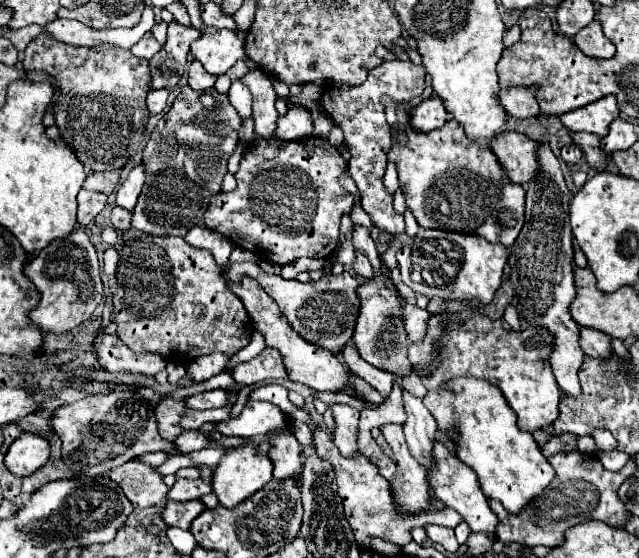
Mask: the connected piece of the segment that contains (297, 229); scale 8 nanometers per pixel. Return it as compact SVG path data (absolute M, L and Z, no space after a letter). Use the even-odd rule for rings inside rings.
M261 70L247 72L241 82L253 96L257 138L243 152L243 160L235 174L237 188L227 194L219 192L211 196L205 212L205 226L273 264L291 264L303 256L327 260L337 248L341 218L351 214L357 204L357 196L349 194L339 184L347 168L345 160L325 138L311 136L299 142L283 142L281 146L269 144L269 140L275 138L279 118L273 84Z

